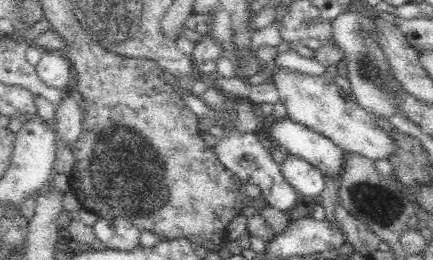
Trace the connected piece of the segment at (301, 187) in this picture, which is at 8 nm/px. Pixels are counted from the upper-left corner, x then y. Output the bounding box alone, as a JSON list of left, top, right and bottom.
[280,154,325,197]

